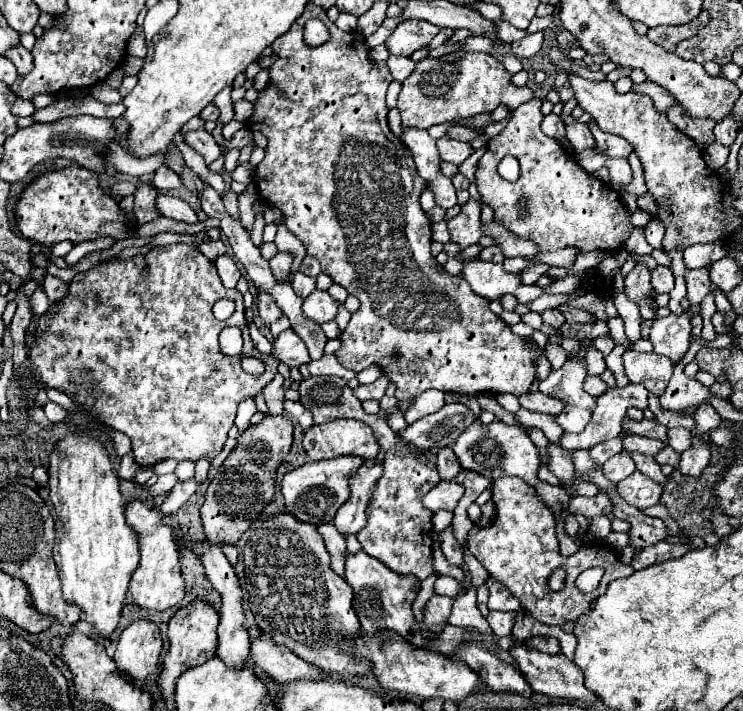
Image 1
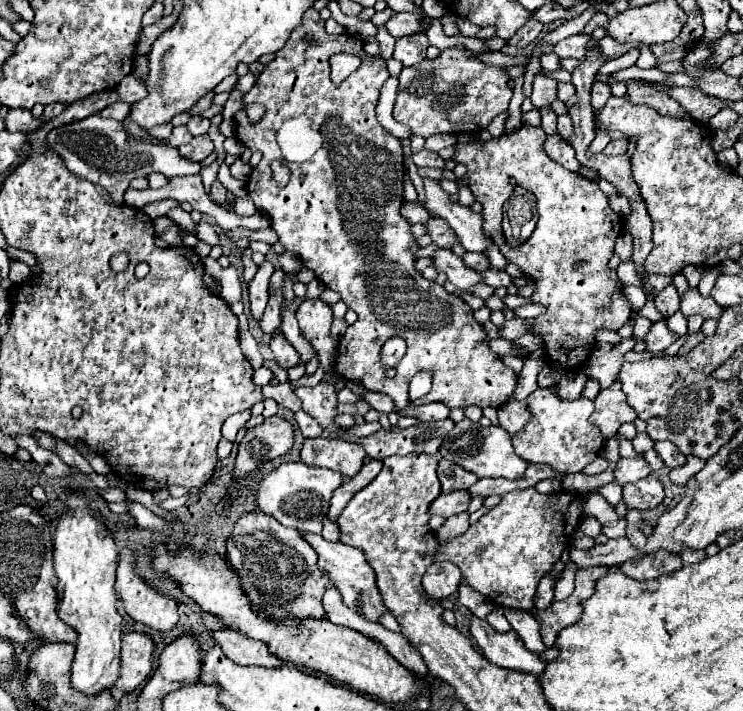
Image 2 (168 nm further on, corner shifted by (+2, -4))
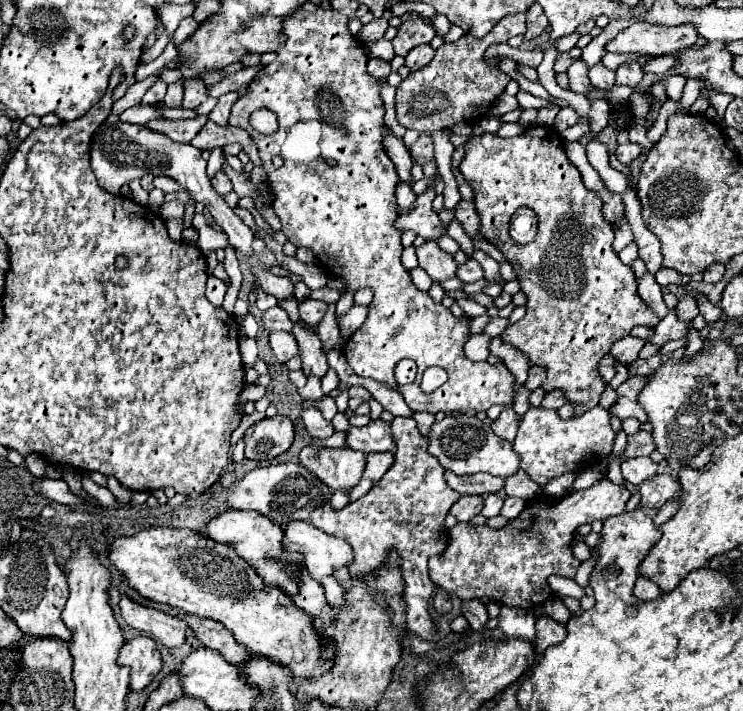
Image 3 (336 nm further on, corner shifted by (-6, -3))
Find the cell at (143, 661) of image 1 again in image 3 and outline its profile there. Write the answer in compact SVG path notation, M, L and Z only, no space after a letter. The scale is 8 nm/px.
M140 635L122 645L118 665L130 667L130 689L140 691L150 685L154 675L160 671L162 659L156 643L150 637Z

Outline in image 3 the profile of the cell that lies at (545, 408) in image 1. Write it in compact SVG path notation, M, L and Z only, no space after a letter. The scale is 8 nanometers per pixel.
M506 407L506 409L502 411L502 415L492 423L492 431L494 431L498 437L514 443L514 435L516 435L516 431L518 431L518 423L520 423L520 421L518 421L514 409L512 409L512 407Z

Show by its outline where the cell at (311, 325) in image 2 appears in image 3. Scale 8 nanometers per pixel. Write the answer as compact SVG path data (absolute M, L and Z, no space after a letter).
M306 299L298 305L300 311L300 319L304 319L308 325L318 325L320 319L324 317L328 305L322 301L314 301L314 299Z

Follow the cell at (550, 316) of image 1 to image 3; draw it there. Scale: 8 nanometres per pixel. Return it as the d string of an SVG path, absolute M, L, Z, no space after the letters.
M492 317L492 319L490 319L490 323L486 325L484 333L486 333L488 337L500 337L500 335L502 335L502 331L506 329L506 325L508 325L508 321L506 321L506 319L502 319L502 317Z

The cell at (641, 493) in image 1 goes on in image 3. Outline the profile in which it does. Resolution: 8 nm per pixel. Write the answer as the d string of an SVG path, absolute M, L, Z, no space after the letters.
M656 475L648 481L644 481L640 487L640 503L652 509L660 509L666 501L676 499L682 491L682 485L672 475Z

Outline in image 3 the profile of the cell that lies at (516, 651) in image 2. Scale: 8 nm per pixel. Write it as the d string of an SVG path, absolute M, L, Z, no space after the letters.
M480 599L462 601L462 615L466 617L466 621L474 631L482 631L488 621L488 611Z

